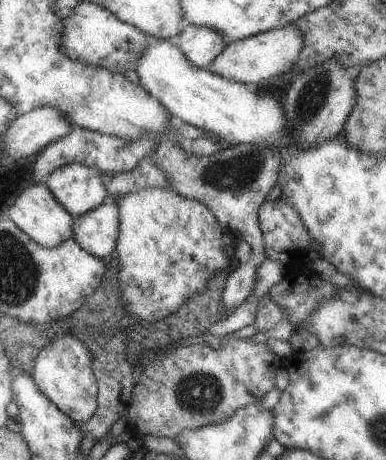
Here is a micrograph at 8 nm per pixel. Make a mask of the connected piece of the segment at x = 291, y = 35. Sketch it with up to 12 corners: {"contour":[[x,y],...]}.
{"contour":[[296,21],[225,46],[211,73],[264,85],[293,71]]}

